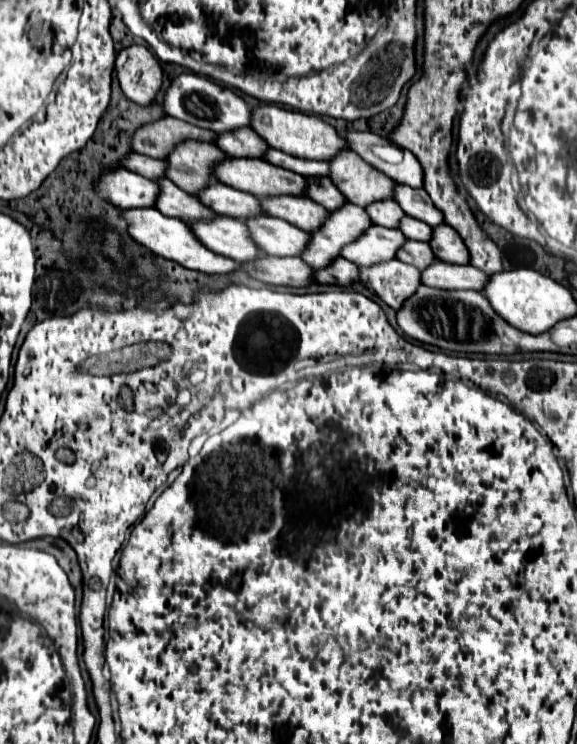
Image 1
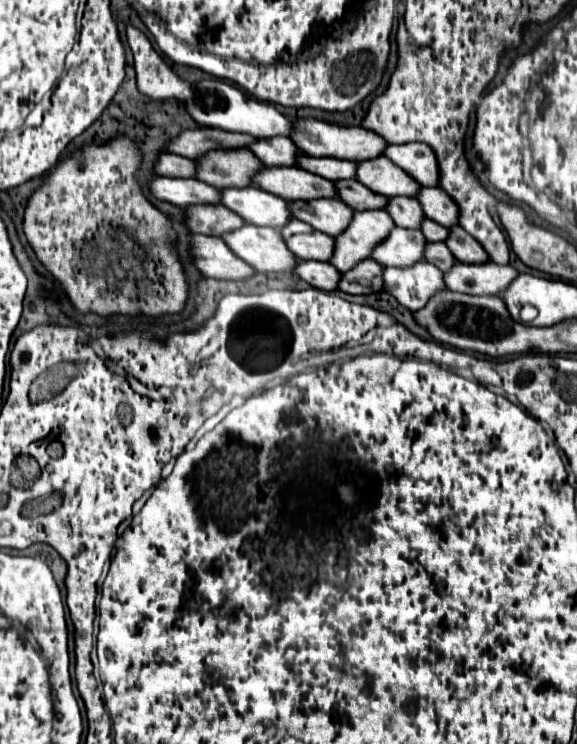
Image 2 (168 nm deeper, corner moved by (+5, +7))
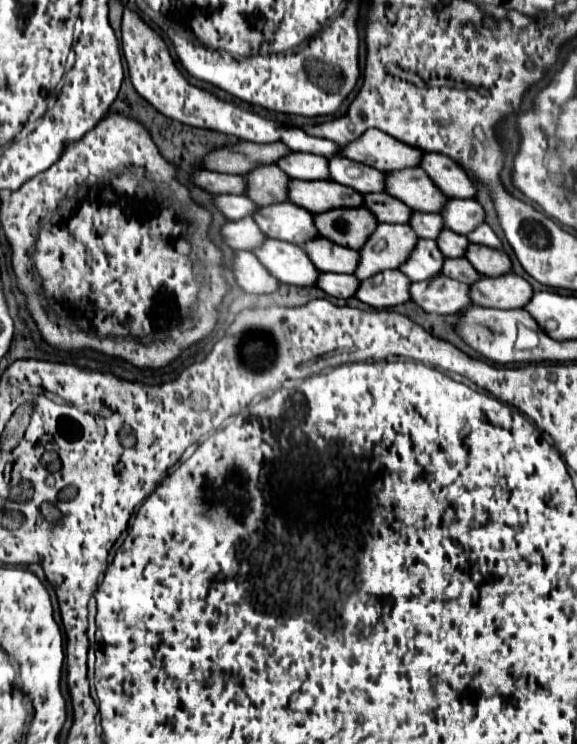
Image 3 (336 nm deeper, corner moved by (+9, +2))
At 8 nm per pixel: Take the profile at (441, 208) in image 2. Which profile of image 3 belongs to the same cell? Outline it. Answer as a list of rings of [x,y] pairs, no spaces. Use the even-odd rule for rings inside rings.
[[[448,199],[440,215],[444,225],[458,235],[468,235],[472,227],[484,221],[484,209],[476,203],[476,199]]]

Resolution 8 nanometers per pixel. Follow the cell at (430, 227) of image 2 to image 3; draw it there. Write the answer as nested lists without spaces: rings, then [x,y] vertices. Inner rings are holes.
[[[442,229],[436,243],[446,257],[464,257],[464,251],[468,247],[468,239],[450,229]]]

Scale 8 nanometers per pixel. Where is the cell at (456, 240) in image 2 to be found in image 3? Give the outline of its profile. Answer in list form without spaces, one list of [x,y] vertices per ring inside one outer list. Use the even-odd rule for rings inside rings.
[[[470,243],[464,257],[474,265],[474,269],[480,275],[486,275],[486,277],[498,277],[510,271],[510,259],[504,251]]]

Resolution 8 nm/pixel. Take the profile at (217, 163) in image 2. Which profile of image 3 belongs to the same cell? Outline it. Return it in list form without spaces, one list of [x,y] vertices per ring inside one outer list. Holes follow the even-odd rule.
[[[258,165],[256,169],[244,175],[244,181],[246,181],[244,195],[258,207],[288,199],[286,185],[290,179],[274,165]]]

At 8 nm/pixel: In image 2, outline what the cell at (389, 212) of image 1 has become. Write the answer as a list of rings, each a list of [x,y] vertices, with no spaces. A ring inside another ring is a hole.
[[[406,196],[390,198],[390,206],[386,210],[394,218],[396,226],[400,226],[400,228],[420,230],[422,220],[426,218],[426,214],[416,198],[406,198]]]

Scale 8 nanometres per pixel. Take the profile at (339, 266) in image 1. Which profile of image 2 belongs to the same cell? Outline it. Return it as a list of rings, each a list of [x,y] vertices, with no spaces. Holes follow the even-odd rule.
[[[364,260],[350,272],[342,274],[340,290],[348,294],[376,294],[384,290],[384,266],[376,260]]]

